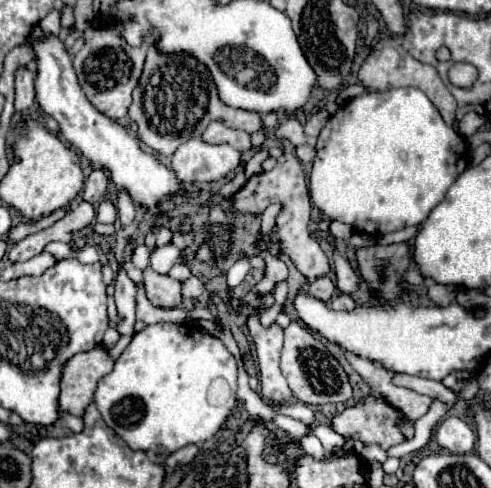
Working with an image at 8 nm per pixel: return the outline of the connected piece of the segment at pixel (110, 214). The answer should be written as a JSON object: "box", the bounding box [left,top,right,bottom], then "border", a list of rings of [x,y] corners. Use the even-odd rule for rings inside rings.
{"box":[97,199,117,223],"border":[[[109,199],[101,201],[101,205],[97,207],[97,221],[99,223],[115,223],[117,219],[117,211],[113,207],[113,203]]]}

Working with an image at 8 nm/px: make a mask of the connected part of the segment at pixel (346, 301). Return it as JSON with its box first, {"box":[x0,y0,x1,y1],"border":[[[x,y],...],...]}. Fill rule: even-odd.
{"box":[329,293,355,311],"border":[[[337,293],[335,299],[329,301],[329,307],[335,309],[335,311],[353,311],[355,309],[355,301],[345,293]]]}

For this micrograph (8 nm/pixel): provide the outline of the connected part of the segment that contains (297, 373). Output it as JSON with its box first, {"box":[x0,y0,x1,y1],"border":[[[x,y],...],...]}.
{"box":[281,321,351,405],"border":[[[291,321],[291,325],[285,329],[285,343],[281,349],[281,371],[295,397],[303,403],[325,405],[347,401],[351,397],[351,385],[343,367],[327,351],[323,341],[301,321]]]}

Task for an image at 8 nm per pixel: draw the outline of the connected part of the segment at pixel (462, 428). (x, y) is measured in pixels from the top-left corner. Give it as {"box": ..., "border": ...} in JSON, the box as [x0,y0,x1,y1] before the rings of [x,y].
{"box":[435,415,475,455],"border":[[[451,415],[437,427],[435,439],[437,439],[439,447],[443,447],[455,455],[469,453],[475,445],[475,431],[469,427],[467,421]]]}

